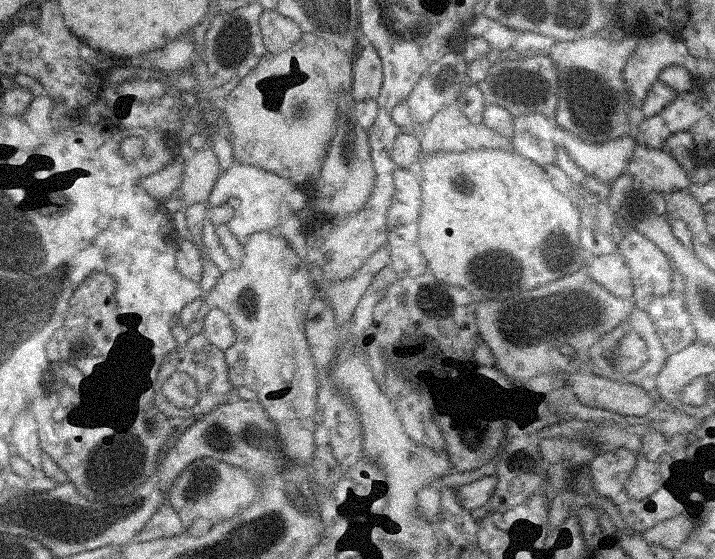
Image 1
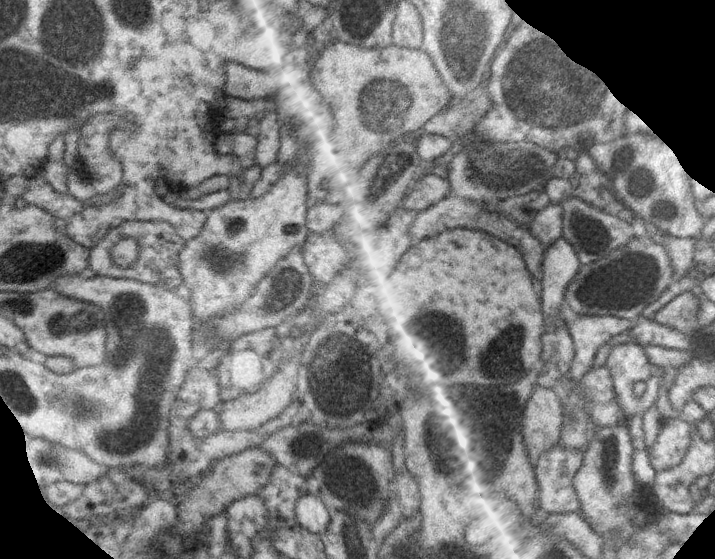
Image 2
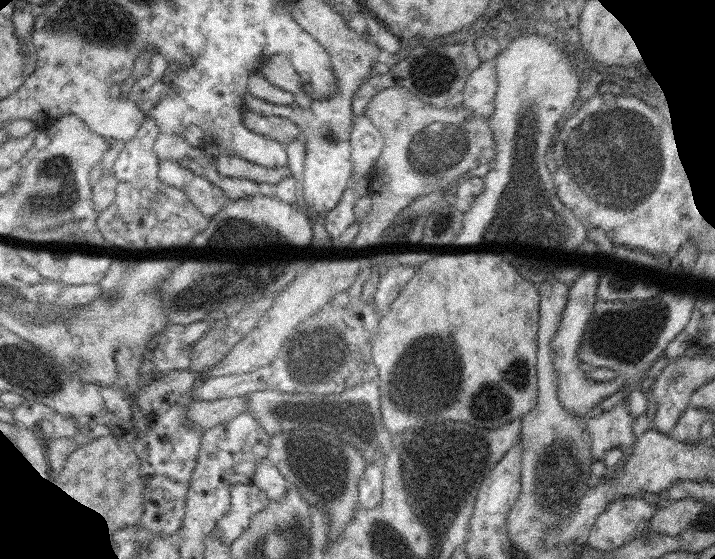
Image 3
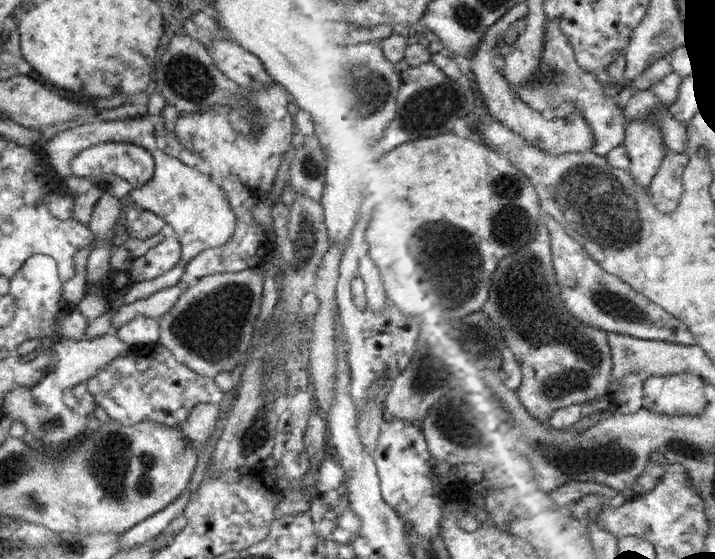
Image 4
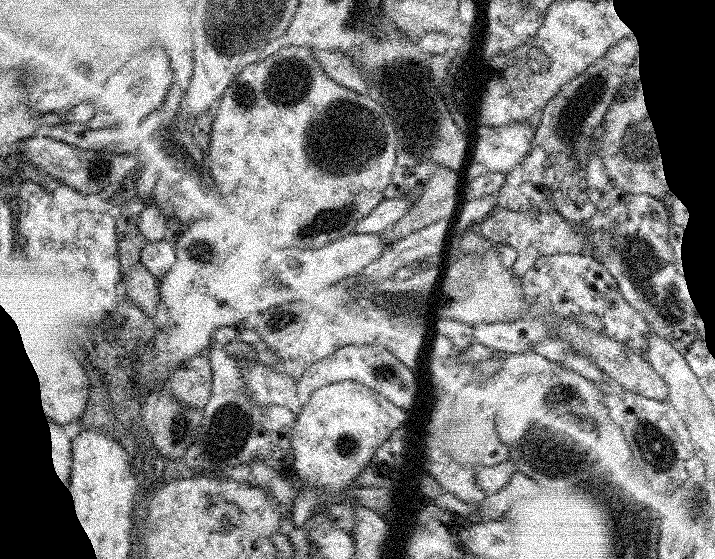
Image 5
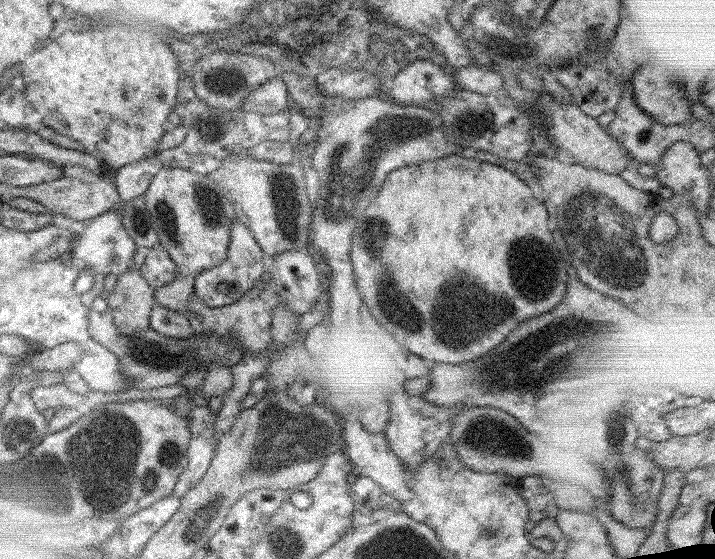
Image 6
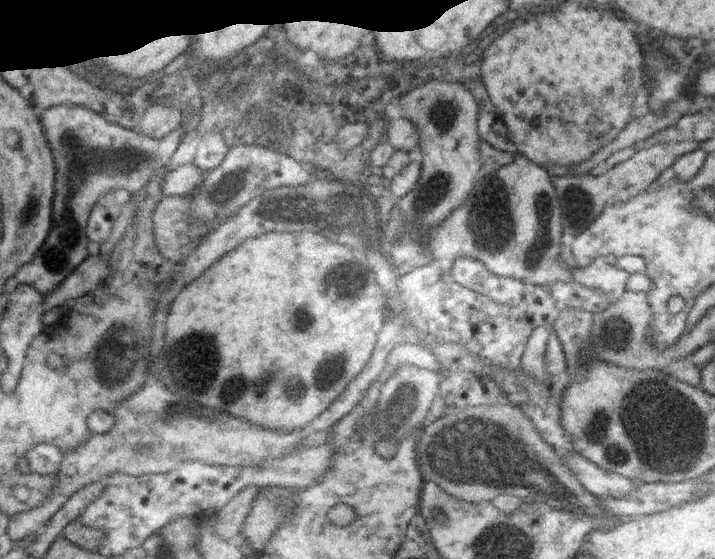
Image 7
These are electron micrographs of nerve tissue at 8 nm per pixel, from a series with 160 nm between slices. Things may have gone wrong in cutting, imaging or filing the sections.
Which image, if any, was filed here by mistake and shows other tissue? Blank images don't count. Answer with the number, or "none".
none

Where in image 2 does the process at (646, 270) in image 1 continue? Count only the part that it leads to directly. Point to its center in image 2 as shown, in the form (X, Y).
(556, 467)

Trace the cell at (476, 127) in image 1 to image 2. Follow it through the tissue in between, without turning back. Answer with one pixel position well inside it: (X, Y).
(454, 212)

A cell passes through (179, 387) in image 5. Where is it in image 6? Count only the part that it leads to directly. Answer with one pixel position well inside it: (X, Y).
(272, 97)

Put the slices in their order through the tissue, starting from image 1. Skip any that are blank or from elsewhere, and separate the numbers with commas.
1, 2, 3, 4, 5, 6, 7

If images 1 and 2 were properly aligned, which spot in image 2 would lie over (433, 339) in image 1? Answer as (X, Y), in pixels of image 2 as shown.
(368, 369)

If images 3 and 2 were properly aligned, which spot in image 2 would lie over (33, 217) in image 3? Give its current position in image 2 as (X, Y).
(20, 268)

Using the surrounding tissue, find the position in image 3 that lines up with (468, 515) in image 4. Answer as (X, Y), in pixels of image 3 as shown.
(243, 515)

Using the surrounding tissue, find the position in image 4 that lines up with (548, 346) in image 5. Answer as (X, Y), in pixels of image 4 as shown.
(193, 469)

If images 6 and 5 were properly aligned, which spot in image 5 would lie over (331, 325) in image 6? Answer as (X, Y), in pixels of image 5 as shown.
(389, 263)

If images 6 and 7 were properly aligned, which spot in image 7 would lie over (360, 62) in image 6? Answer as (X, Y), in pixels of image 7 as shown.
(306, 125)

